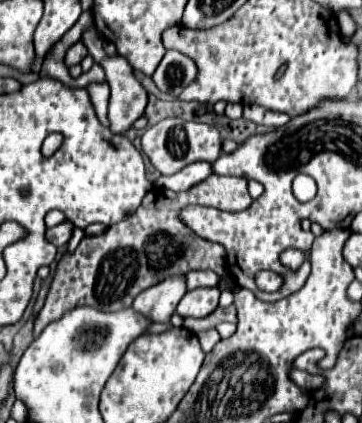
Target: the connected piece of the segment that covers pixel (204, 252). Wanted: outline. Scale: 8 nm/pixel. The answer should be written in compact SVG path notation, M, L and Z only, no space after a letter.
M210 175L206 181L196 183L192 189L188 189L184 193L174 193L174 191L168 191L168 189L148 191L144 201L140 203L140 207L132 215L128 215L124 221L108 227L106 233L102 233L98 237L84 237L74 253L66 253L58 261L56 273L52 275L52 283L50 283L46 303L36 317L34 337L38 337L38 333L42 333L42 327L46 327L50 321L56 321L66 311L80 307L80 305L90 305L90 307L96 307L100 311L118 311L118 309L130 307L138 293L160 283L162 279L166 279L170 275L180 275L180 273L186 275L188 271L194 271L194 269L210 269L210 271L216 271L218 275L226 275L226 251L224 251L224 247L216 245L216 243L202 241L184 223L180 223L178 213L180 213L182 207L189 205L209 206L222 211L244 211L244 209L250 207L250 203L252 203L252 197L248 195L248 187L246 187L244 177Z

